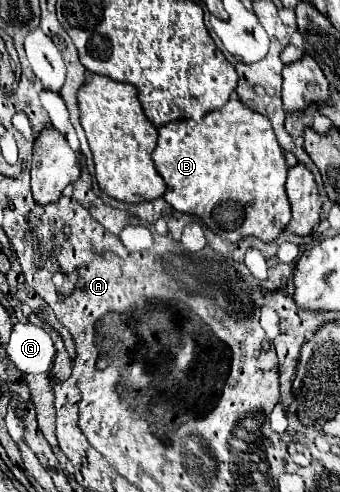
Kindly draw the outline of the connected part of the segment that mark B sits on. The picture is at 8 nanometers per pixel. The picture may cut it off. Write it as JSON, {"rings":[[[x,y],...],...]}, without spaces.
{"rings":[[[232,96],[222,108],[208,112],[200,122],[174,120],[158,128],[158,146],[152,152],[154,166],[166,182],[164,200],[178,212],[198,216],[216,236],[238,242],[244,236],[256,236],[262,242],[274,240],[290,222],[290,204],[284,192],[288,166],[284,152],[272,132],[266,116],[246,108]]]}

